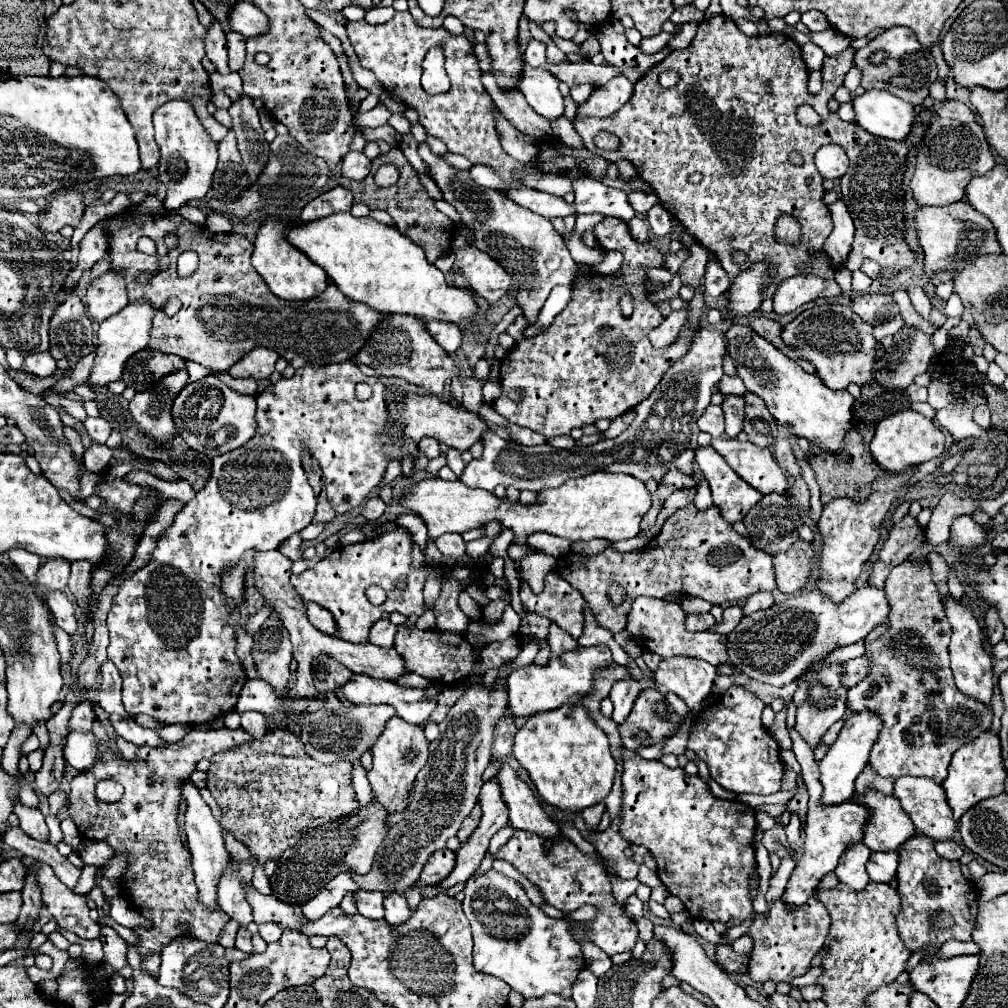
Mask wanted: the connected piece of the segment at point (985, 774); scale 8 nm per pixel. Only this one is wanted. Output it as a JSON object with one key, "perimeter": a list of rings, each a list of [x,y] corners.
{"perimeter":[[[993,732],[981,734],[977,740],[965,744],[961,750],[953,754],[953,760],[949,764],[949,776],[943,782],[943,790],[947,794],[947,804],[953,810],[953,820],[959,822],[959,818],[977,802],[985,798],[993,798],[1003,792],[1005,784],[1005,770],[1003,770],[1003,760],[1001,760],[1001,746],[999,746],[999,736]]]}

